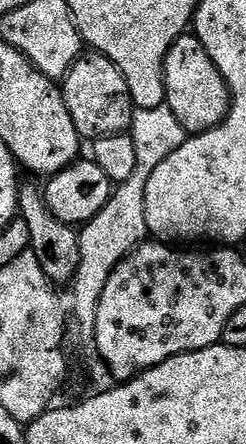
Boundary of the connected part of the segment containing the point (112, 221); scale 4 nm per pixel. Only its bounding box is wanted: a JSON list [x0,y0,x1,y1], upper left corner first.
[79,105,187,276]

